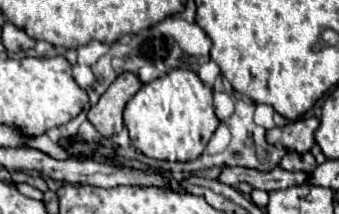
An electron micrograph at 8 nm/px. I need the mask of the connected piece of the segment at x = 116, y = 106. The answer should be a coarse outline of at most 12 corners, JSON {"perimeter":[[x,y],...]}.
{"perimeter":[[122,73],[88,111],[100,135],[122,131],[122,111],[142,87]]}

